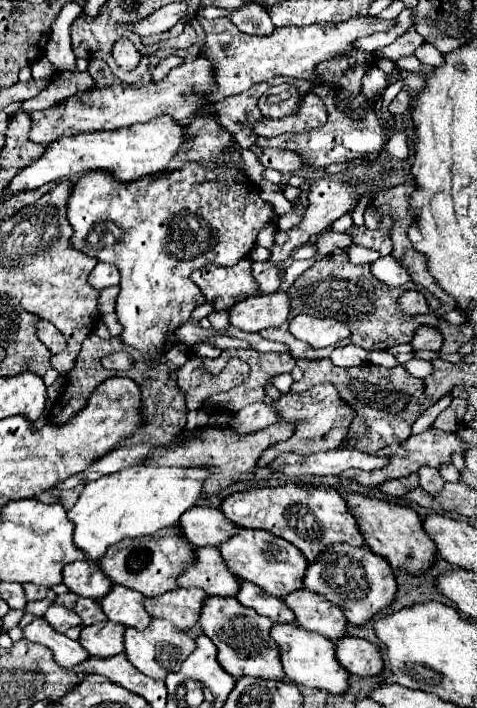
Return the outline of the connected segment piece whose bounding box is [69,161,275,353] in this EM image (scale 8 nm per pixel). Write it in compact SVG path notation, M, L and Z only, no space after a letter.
M187 161L183 165L183 169L177 169L177 171L171 171L171 173L163 173L159 177L145 177L145 179L139 179L139 181L131 181L131 183L123 183L123 181L117 181L111 171L103 171L103 169L97 169L97 171L91 171L91 173L85 173L73 187L73 193L71 193L71 201L69 201L69 223L73 225L73 237L71 237L71 243L75 245L75 249L83 251L85 255L97 259L97 261L103 261L103 263L111 263L119 269L121 273L121 291L119 291L119 297L117 297L117 317L119 317L119 323L123 325L123 333L121 333L121 339L143 351L143 353L157 353L161 349L165 349L165 333L167 331L173 331L177 329L179 325L183 325L185 321L191 319L191 311L199 305L205 303L205 297L201 293L201 289L191 281L191 273L195 269L201 269L209 263L215 263L215 265L235 265L239 263L243 257L249 255L249 251L253 251L255 247L255 241L257 241L257 233L267 225L271 223L275 217L271 205L267 201L263 201L259 197L259 185L253 183L245 171L237 165L233 167L227 167L227 163L221 163L221 165L215 165L213 169L207 169L205 165L199 165L199 161Z

